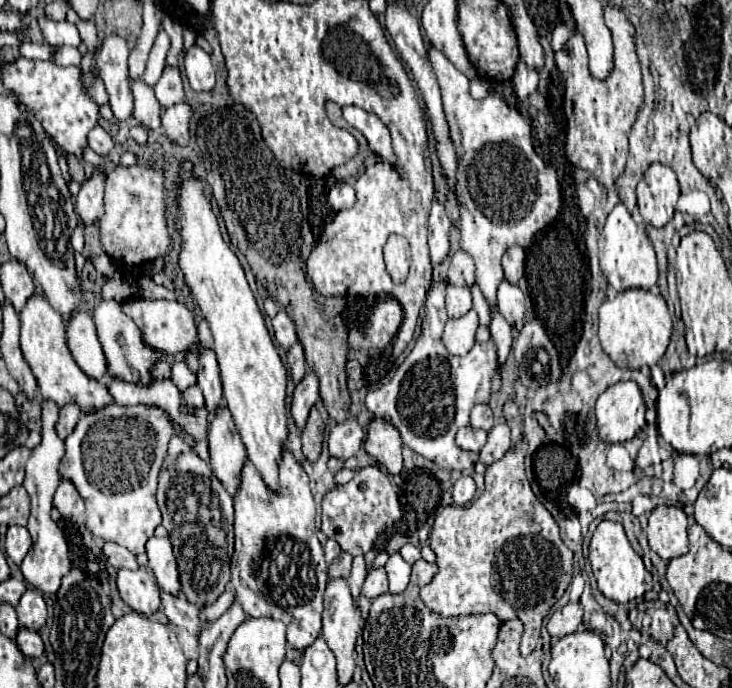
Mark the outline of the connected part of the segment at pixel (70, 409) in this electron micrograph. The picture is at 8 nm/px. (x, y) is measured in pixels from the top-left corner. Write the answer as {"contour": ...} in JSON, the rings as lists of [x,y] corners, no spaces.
{"contour":[[[66,404],[60,408],[60,420],[56,424],[56,432],[60,438],[70,436],[70,432],[74,430],[74,426],[80,420],[80,414],[82,414],[82,410],[76,404]]]}

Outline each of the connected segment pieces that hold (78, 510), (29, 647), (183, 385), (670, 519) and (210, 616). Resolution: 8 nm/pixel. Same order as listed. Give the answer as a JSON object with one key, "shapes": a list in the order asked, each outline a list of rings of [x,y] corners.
{"shapes":[[[[66,478],[60,480],[60,486],[54,494],[54,506],[64,518],[72,522],[76,522],[84,514],[84,500],[82,496],[78,496],[78,490],[74,488],[74,484],[70,484],[70,480]]],[[[20,628],[18,630],[18,634],[16,634],[16,646],[28,658],[38,658],[44,652],[42,638],[38,636],[38,632],[30,632],[28,628]]],[[[174,362],[172,366],[172,382],[184,392],[188,386],[196,384],[196,374],[186,366],[186,362]]],[[[656,506],[648,518],[646,536],[648,536],[650,548],[662,560],[684,556],[688,552],[684,510],[674,506]]],[[[228,586],[228,588],[222,592],[222,596],[218,596],[218,600],[216,600],[214,604],[210,604],[210,606],[204,608],[206,620],[208,620],[208,622],[218,620],[218,618],[220,618],[220,616],[230,608],[232,602],[234,602],[234,590]]]]}

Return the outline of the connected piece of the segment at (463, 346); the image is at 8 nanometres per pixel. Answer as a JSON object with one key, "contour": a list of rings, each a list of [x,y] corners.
{"contour":[[[475,310],[465,314],[464,322],[446,325],[443,339],[450,339],[450,344],[444,346],[450,354],[466,354],[474,346],[474,334],[479,326],[479,318]]]}

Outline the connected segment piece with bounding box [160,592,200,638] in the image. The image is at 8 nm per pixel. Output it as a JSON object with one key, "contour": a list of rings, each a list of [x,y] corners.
{"contour":[[[160,592],[160,594],[162,594],[164,614],[168,616],[170,624],[198,638],[200,636],[200,608],[196,604],[190,604],[184,596],[170,596],[166,592]]]}

